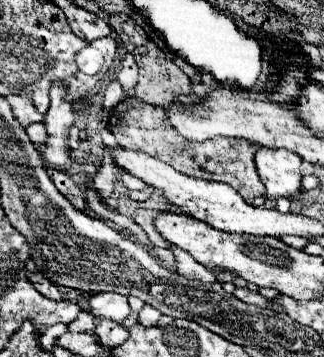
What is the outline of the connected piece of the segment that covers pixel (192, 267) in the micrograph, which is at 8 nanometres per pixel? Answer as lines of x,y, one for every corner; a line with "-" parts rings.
173,246
173,254
177,260
177,272
185,278
203,282
203,284
213,284
215,282
215,274
211,270
207,270
205,266
201,266
199,262
195,262
187,252
183,252
181,248

